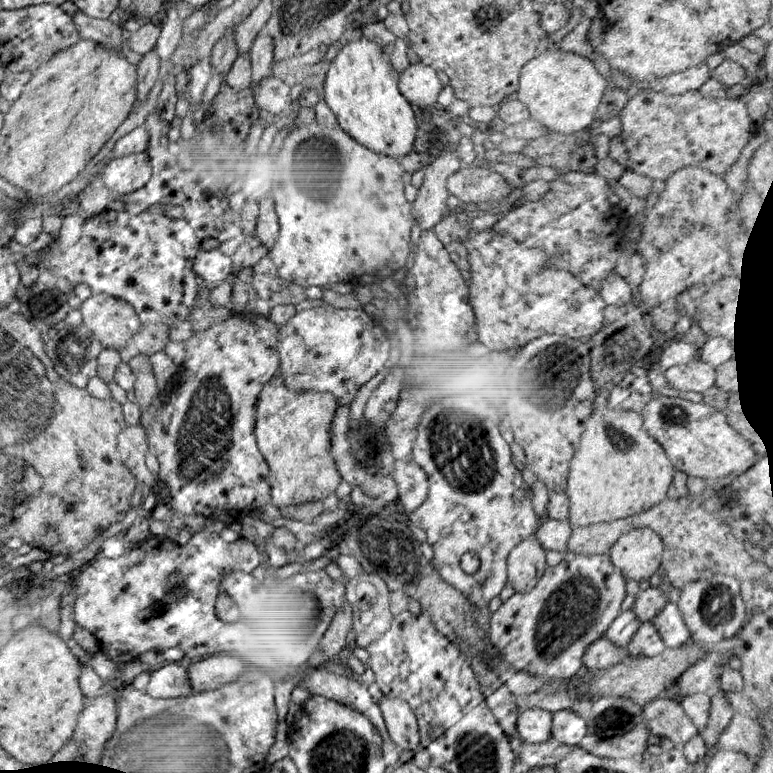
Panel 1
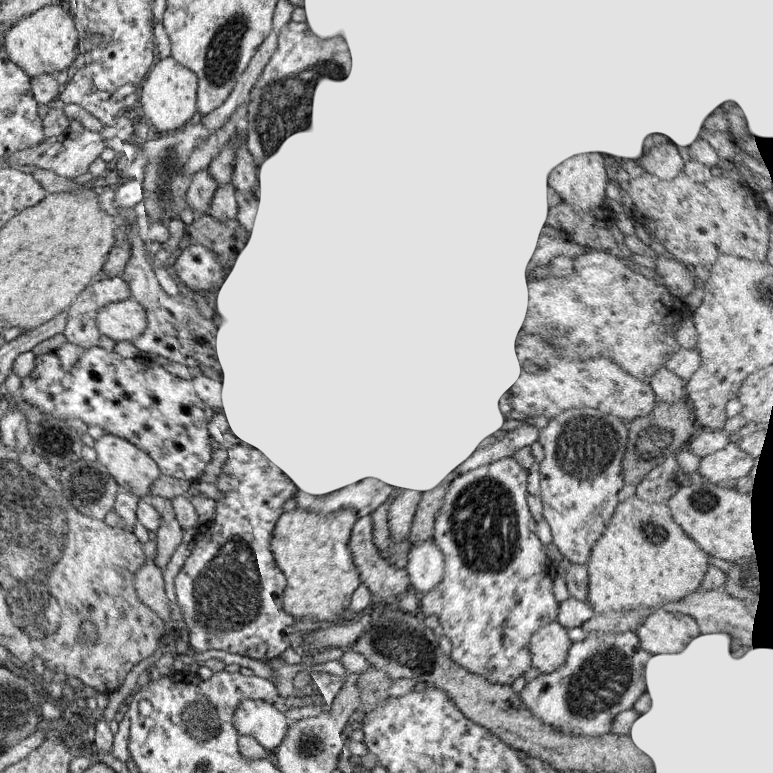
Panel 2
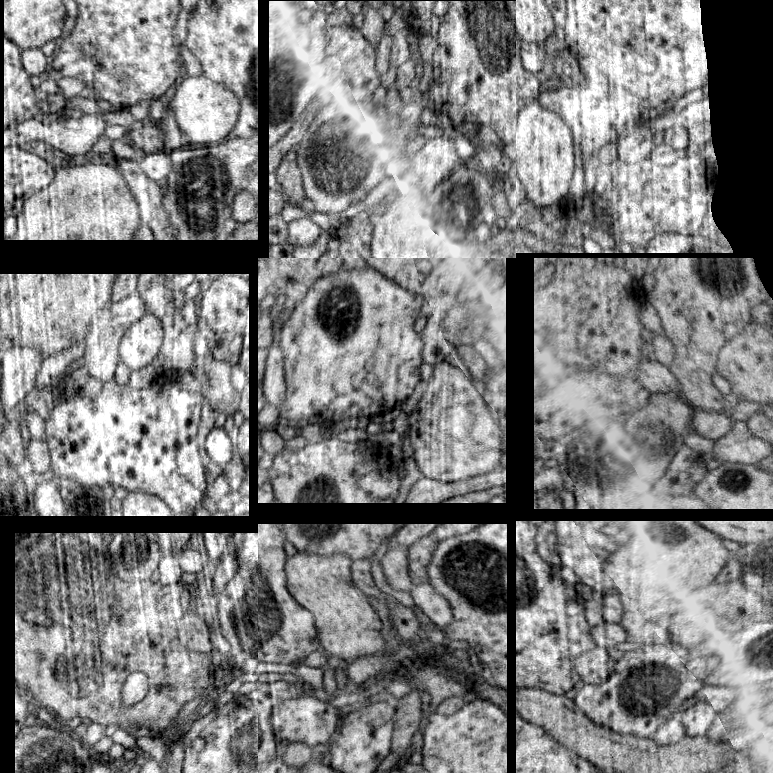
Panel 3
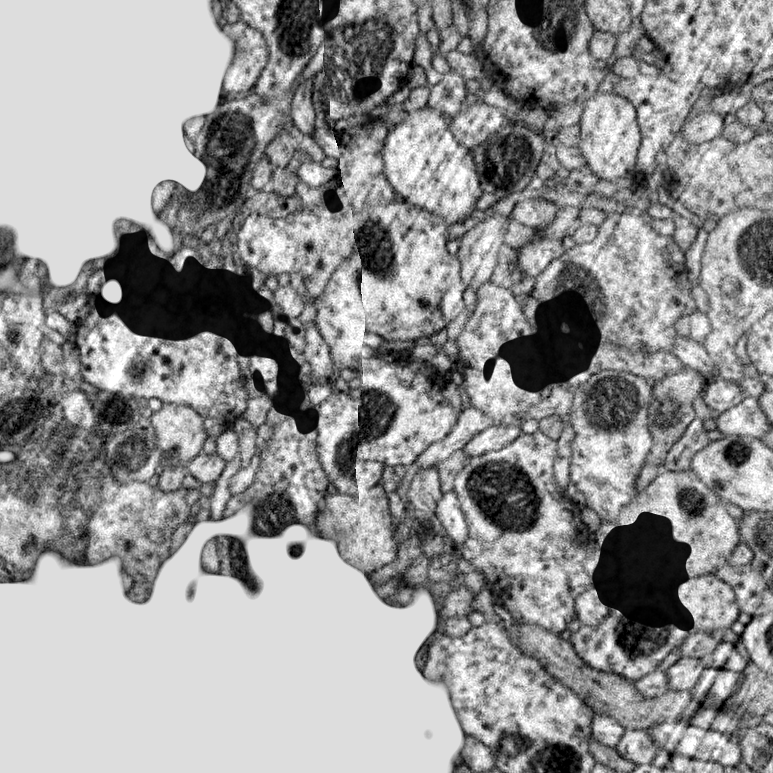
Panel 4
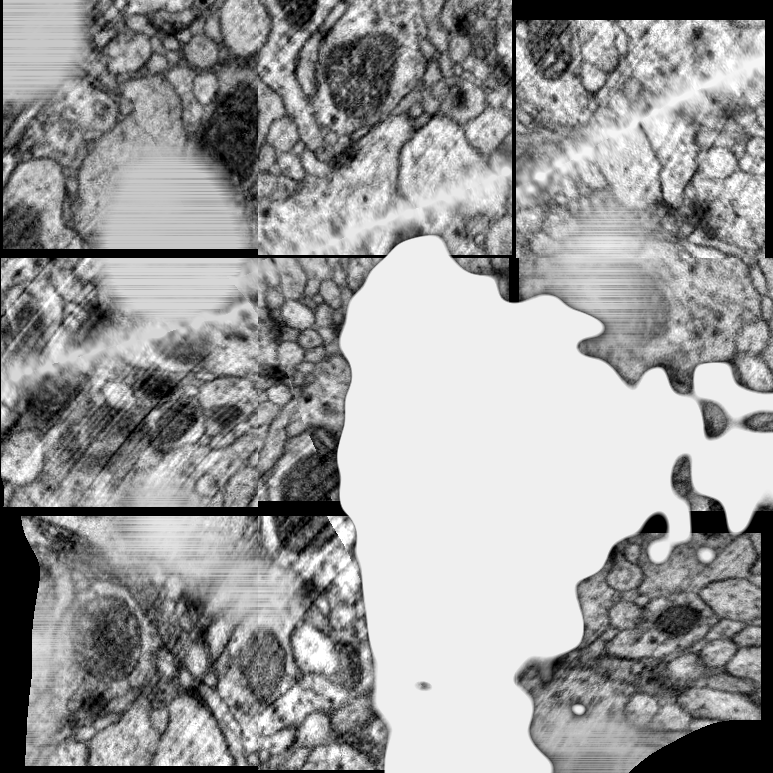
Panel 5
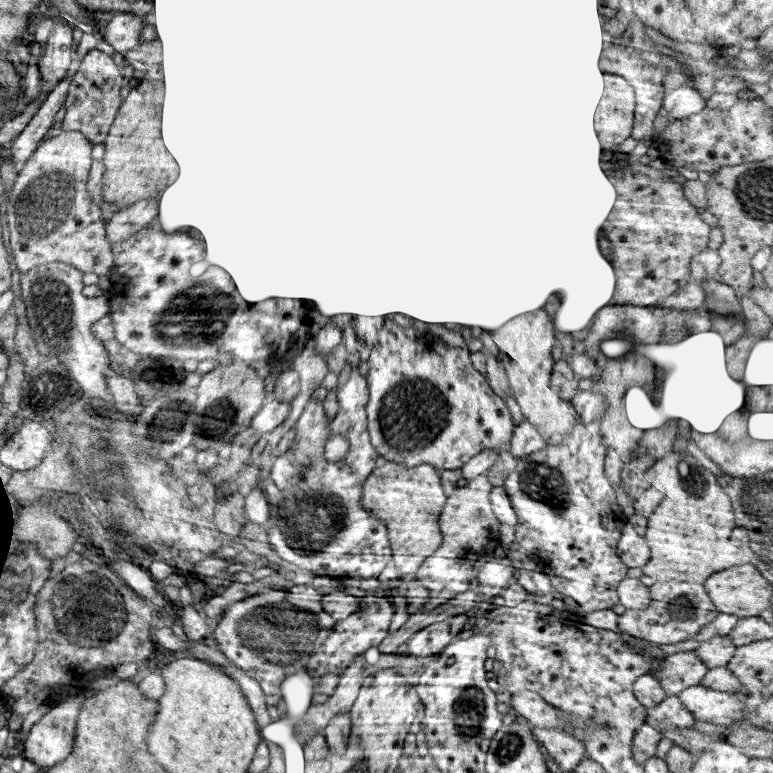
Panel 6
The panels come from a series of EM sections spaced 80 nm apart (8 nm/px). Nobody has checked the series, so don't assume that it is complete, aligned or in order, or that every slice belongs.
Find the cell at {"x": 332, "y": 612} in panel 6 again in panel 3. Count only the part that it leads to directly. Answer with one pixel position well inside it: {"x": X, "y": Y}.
{"x": 303, "y": 718}

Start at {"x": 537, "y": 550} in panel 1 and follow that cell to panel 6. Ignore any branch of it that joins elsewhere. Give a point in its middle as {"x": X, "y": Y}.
{"x": 634, "y": 594}

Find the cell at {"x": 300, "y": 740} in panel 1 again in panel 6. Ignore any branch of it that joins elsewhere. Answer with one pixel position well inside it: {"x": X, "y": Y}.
{"x": 461, "y": 716}

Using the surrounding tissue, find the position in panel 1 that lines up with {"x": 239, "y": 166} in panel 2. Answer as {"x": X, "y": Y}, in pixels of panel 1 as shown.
{"x": 257, "y": 40}

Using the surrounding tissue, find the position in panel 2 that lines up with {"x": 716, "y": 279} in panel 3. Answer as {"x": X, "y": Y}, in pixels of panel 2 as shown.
{"x": 768, "y": 307}

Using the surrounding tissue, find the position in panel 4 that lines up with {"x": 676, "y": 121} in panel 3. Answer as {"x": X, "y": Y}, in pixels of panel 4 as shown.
{"x": 753, "y": 97}

